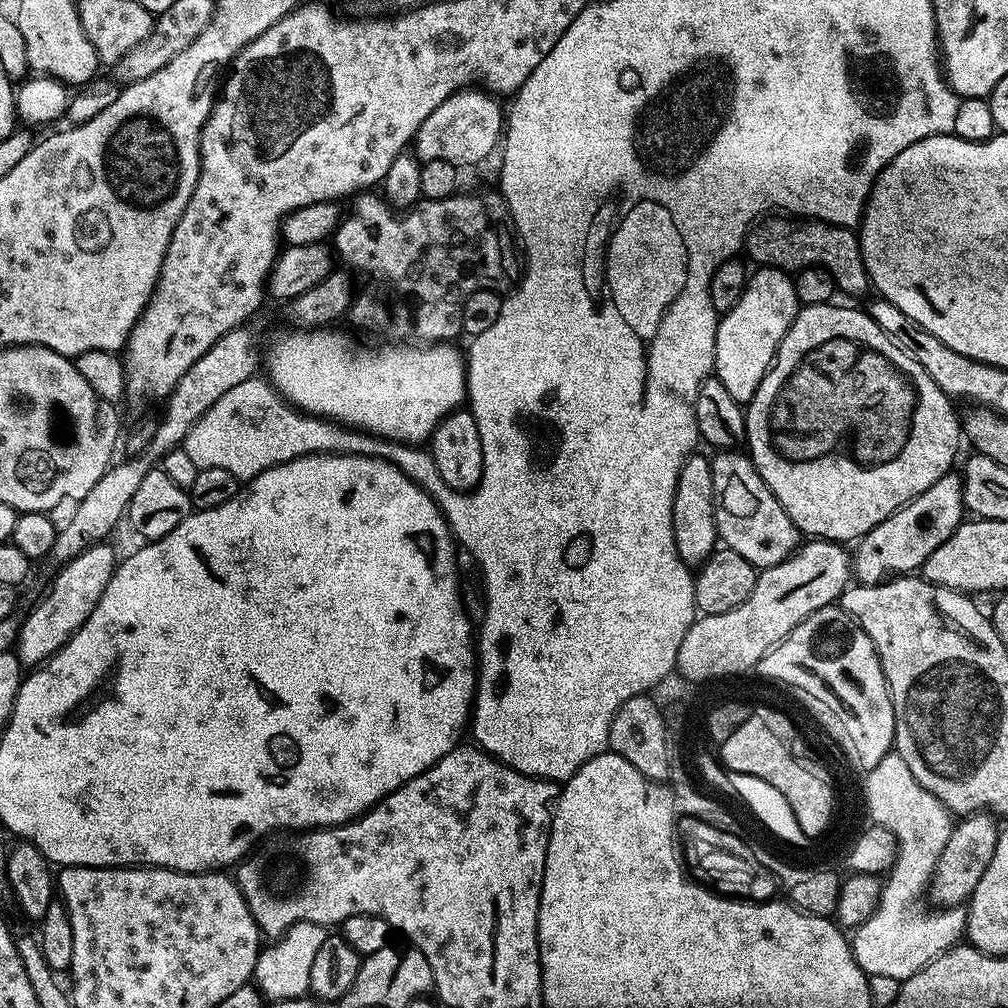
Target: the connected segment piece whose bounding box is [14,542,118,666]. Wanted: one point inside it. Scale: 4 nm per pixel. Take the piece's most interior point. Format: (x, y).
(78, 586)

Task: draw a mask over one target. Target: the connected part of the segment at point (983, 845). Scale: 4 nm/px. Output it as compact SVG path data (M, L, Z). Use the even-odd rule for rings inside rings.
M989 813L970 814L961 820L963 820L961 823L959 821L953 827L929 883L928 898L931 898L935 902L933 905L938 908L954 908L965 905L971 899L979 880L986 872L986 867L990 866L994 850L997 849L1000 828Z

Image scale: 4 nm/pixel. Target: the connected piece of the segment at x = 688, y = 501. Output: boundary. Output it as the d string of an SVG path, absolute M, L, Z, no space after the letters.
M693 454L682 466L672 507L674 542L680 559L689 566L699 566L712 555L718 544L716 503L712 485L712 462L706 455Z

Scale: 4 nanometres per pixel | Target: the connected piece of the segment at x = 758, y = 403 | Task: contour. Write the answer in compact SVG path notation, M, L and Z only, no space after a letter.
M836 302L810 304L797 311L792 327L784 336L776 359L762 378L754 398L746 406L746 445L756 472L766 482L766 486L778 498L782 510L794 522L794 526L805 537L819 538L833 542L844 540L859 541L878 522L890 518L899 508L904 507L918 494L930 490L934 482L953 471L952 463L956 460L956 451L962 444L962 420L952 409L953 401L941 391L940 387L926 374L926 370L910 354L906 354L890 339L880 327L872 321L867 311L856 308L839 308Z

